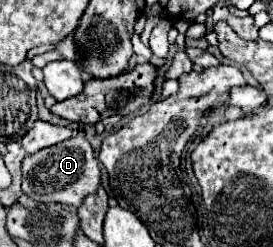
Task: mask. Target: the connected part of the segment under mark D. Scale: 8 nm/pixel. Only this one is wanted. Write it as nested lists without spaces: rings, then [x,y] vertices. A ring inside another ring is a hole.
[[[72,137],[34,155],[26,155],[22,161],[22,175],[22,191],[30,199],[44,203],[66,203],[80,207],[82,201],[100,187],[100,165],[92,145],[84,137]]]

